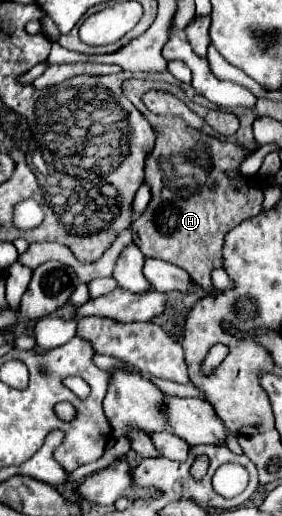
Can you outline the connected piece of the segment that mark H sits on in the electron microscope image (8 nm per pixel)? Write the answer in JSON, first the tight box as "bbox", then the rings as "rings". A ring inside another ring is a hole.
{"bbox":[122,81,262,291],"rings":[[[124,81],[122,89],[128,101],[150,121],[156,131],[154,151],[146,159],[146,183],[152,189],[152,201],[148,209],[132,223],[134,243],[144,257],[164,259],[190,273],[190,277],[206,291],[214,291],[210,283],[210,271],[222,267],[222,243],[224,235],[262,211],[262,189],[242,185],[238,175],[226,175],[236,171],[240,161],[248,155],[246,149],[230,141],[214,139],[206,133],[186,127],[182,117],[156,115],[140,101],[150,89],[160,89],[160,81]]]}

